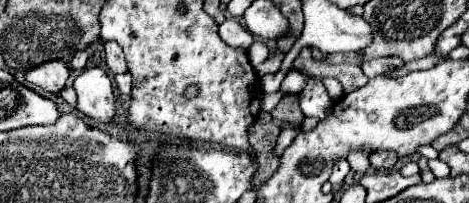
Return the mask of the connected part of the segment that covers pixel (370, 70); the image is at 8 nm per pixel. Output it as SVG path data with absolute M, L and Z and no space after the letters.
M379 57L379 59L373 59L373 61L365 61L361 65L361 69L367 77L377 77L377 75L383 75L391 69L401 67L401 65L403 65L403 61L399 57Z

